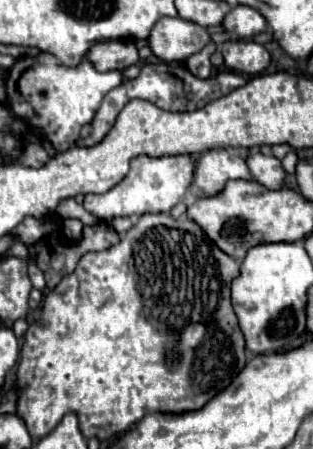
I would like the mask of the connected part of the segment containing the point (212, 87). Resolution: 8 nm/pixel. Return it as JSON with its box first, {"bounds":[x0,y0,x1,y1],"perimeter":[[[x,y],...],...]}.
{"bounds":[77,63,247,147],"perimeter":[[[149,63],[149,65],[143,65],[141,73],[135,79],[123,81],[117,89],[111,89],[105,95],[105,99],[103,99],[103,103],[101,103],[101,107],[99,107],[99,111],[91,123],[91,135],[83,141],[77,141],[77,145],[79,147],[93,147],[93,145],[101,143],[103,137],[109,133],[109,129],[115,125],[119,111],[131,99],[145,99],[145,101],[151,101],[157,107],[167,109],[167,111],[197,111],[201,107],[205,107],[209,101],[219,99],[219,97],[227,95],[229,91],[233,91],[245,83],[247,83],[247,79],[235,71],[221,71],[215,77],[199,79],[183,63]]]}

